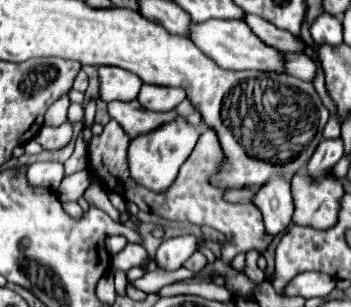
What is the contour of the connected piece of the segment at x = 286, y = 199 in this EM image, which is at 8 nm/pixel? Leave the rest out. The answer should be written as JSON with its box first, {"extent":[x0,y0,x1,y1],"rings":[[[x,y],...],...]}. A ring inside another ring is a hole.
{"extent":[252,177,292,235],"rings":[[[274,177],[264,183],[252,203],[262,211],[268,235],[278,235],[286,231],[292,221],[292,195],[290,183],[284,177]]]}

